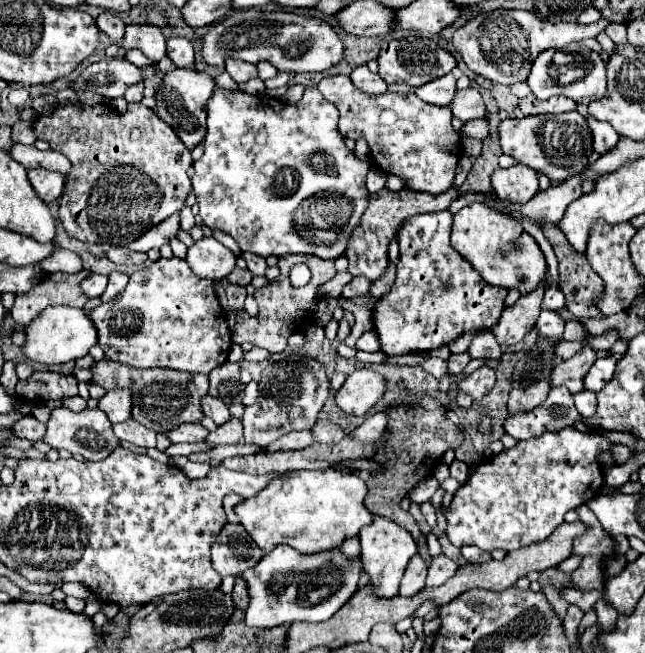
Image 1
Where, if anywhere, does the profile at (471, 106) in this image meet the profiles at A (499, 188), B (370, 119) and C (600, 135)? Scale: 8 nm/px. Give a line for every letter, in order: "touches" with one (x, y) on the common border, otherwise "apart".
A: apart
B: touches (451, 111)
C: apart

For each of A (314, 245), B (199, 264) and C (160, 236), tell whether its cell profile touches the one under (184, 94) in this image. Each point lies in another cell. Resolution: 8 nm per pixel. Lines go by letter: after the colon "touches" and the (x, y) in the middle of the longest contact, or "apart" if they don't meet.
A: touches (207, 115)
B: apart
C: apart

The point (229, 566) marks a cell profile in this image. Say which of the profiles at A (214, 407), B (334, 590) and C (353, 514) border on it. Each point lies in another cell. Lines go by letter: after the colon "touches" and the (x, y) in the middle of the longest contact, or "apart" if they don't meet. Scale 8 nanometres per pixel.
A: apart
B: touches (253, 566)
C: touches (251, 538)

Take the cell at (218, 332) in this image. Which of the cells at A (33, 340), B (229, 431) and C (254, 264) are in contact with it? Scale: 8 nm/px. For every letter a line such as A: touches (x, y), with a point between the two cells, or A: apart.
A: touches (94, 328)
B: apart
C: apart

